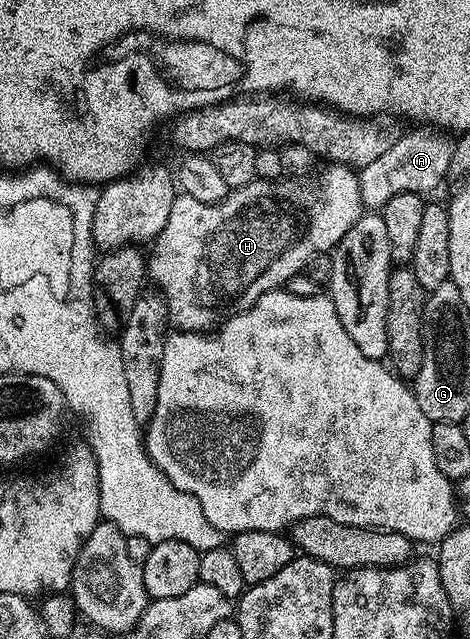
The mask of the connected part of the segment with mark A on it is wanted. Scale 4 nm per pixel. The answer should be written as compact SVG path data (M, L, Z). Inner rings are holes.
M434 129L414 130L418 131L397 136L387 155L374 161L372 167L363 167L359 170L358 184L362 204L367 210L383 210L392 197L400 194L428 195L428 192L434 190L449 176L454 144L451 136Z

